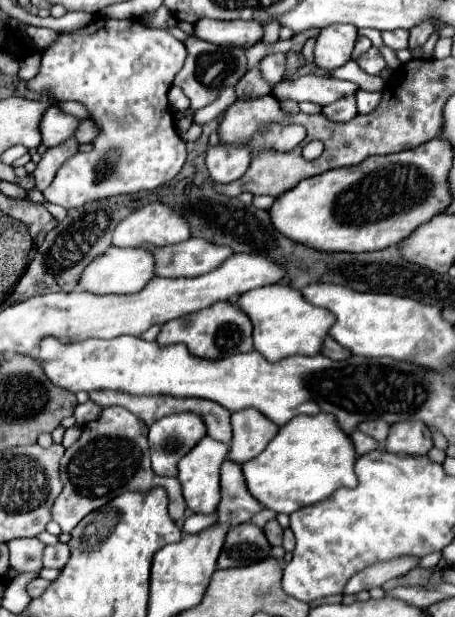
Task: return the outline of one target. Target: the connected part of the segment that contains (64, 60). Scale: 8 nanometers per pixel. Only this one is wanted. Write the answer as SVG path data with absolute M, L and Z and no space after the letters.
M99 17L97 21L93 21L91 25L83 27L83 29L77 29L77 31L71 31L71 33L61 33L57 37L57 41L43 51L43 61L41 61L41 69L39 69L39 75L33 77L29 81L29 89L31 91L37 91L37 93L43 93L45 89L51 89L53 91L53 97L55 101L79 101L87 107L89 111L89 119L97 125L97 137L93 139L93 149L89 153L75 153L71 159L67 159L67 163L63 163L63 167L57 171L53 183L43 191L45 199L49 203L57 203L57 205L63 205L65 209L71 209L71 207L81 207L83 203L87 201L95 201L95 199L105 199L105 197L111 197L111 195L121 195L121 193L137 193L137 191L147 191L147 189L155 189L167 181L171 181L183 167L185 163L185 141L177 135L177 129L175 129L175 121L173 121L173 113L169 111L169 103L167 103L167 91L175 79L175 75L181 71L183 63L185 63L185 57L187 57L187 51L185 51L185 45L181 41L177 41L167 29L157 29L157 27L149 27L145 25L143 21L139 19L103 19Z

